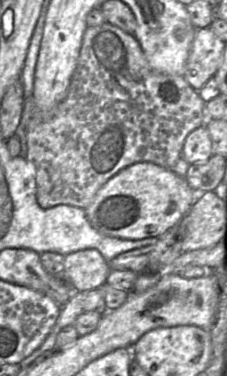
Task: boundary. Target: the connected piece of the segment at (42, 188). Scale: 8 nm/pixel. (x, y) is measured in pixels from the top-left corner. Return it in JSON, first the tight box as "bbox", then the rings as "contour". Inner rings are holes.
{"bbox":[26,22,211,209],"contour":[[[108,22],[88,26],[66,96],[49,111],[42,112],[37,108],[27,125],[26,159],[36,170],[38,204],[44,209],[57,205],[86,209],[109,179],[134,163],[152,162],[172,170],[182,157],[183,144],[189,133],[211,120],[207,118],[205,104],[184,76],[153,69],[133,34]]]}

